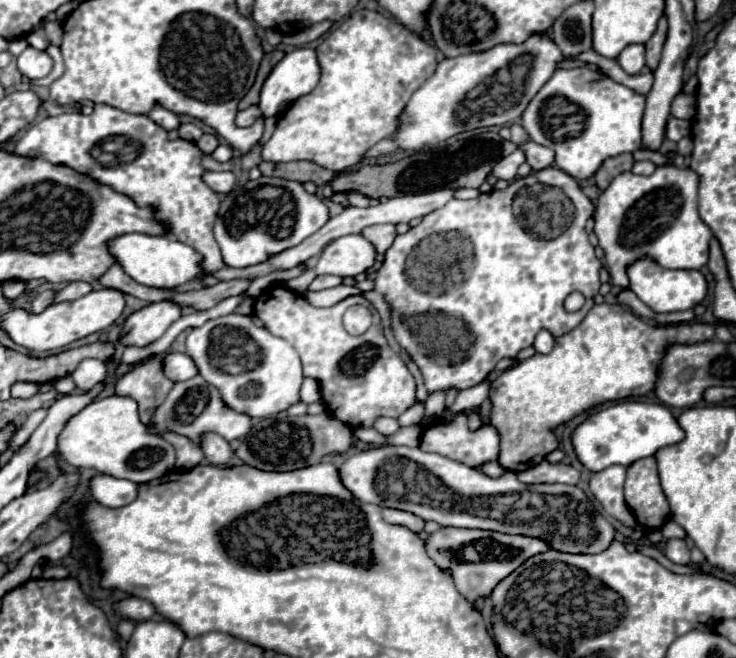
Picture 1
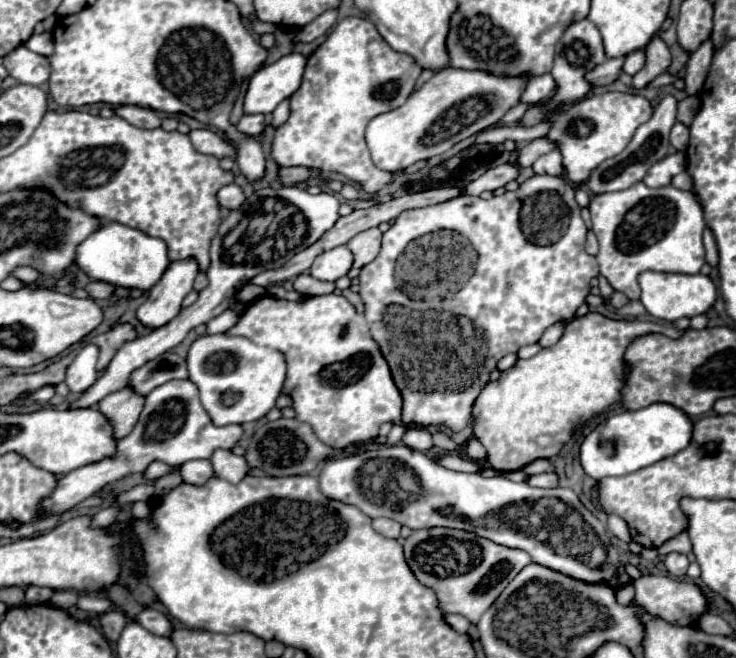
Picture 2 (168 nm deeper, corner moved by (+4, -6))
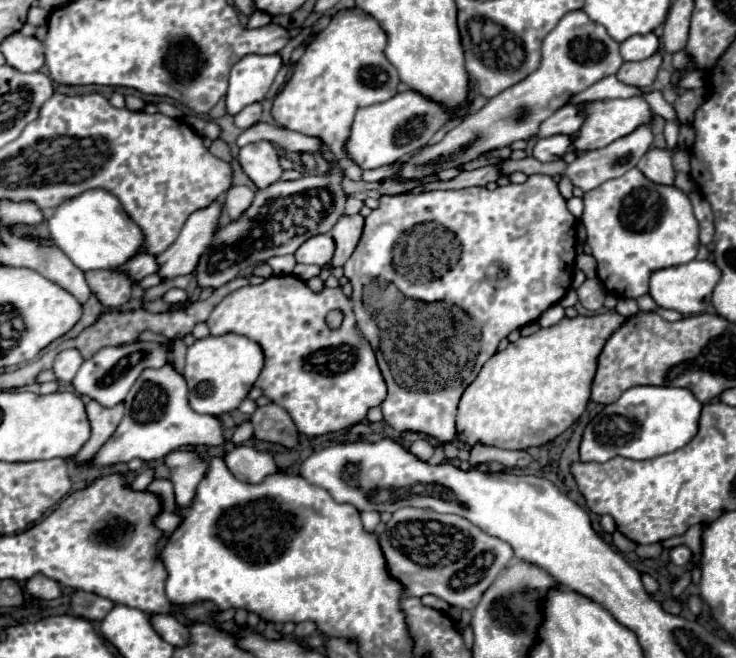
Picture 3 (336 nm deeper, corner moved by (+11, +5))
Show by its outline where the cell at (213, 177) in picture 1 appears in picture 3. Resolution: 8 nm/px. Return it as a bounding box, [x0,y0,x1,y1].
[224,186,254,220]

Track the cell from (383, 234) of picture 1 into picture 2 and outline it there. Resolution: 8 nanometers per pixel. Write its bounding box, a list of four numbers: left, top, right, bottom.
[347,227,381,269]

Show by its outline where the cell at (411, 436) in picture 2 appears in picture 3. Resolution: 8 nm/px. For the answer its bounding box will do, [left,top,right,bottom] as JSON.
[410,438,434,460]

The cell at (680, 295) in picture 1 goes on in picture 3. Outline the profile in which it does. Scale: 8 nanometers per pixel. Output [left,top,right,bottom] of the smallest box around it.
[648,260,720,316]

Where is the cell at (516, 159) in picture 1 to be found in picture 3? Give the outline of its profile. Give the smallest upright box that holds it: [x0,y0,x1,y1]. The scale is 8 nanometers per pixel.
[538,106,582,138]

